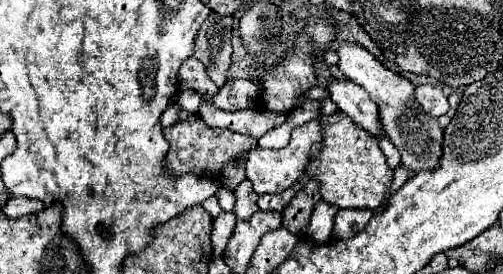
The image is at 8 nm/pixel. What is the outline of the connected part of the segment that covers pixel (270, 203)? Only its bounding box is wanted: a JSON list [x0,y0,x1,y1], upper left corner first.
[258,182,302,212]

